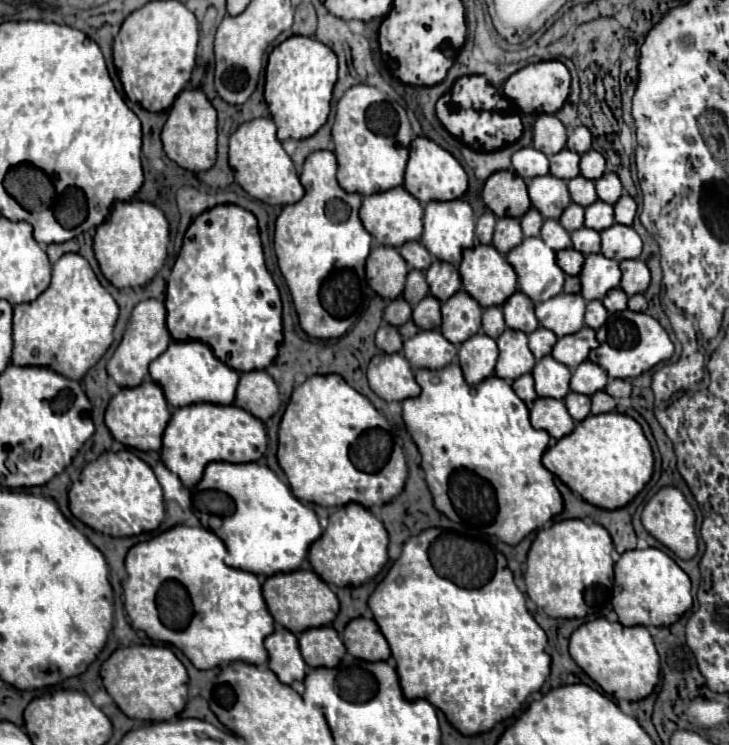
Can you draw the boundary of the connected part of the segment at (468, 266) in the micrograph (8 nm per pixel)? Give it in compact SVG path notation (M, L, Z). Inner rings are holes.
M492 245L466 249L460 263L464 289L482 307L500 307L516 291L516 273L512 265Z

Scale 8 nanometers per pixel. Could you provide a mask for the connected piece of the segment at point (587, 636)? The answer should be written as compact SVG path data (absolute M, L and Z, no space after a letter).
M594 619L580 625L570 635L570 655L576 665L594 681L598 687L618 699L638 701L652 693L658 683L660 661L654 647L654 641L646 627L624 627L620 623L610 623L606 619Z

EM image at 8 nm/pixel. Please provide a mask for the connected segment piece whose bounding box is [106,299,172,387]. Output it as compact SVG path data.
M146 299L142 303L138 303L130 315L130 321L126 325L124 337L120 341L120 345L116 347L114 355L110 357L110 361L106 363L106 373L120 385L120 387L136 387L144 381L146 373L148 373L148 365L150 361L154 361L160 353L166 351L166 347L170 345L172 337L166 329L166 309L164 303L158 299Z

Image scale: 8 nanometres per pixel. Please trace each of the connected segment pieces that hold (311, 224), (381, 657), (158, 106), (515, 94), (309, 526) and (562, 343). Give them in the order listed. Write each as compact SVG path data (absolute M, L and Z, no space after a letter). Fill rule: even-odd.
M332 151L310 153L300 183L306 191L304 197L294 205L286 205L276 219L274 251L304 333L314 339L336 339L356 323L360 307L366 303L364 263L372 249L372 237L358 219L362 197L346 193L336 181Z
M352 619L342 633L342 641L346 651L362 661L386 661L390 657L390 647L372 619Z
M150 1L142 9L130 13L114 39L114 65L122 81L124 93L130 101L140 103L148 111L168 111L176 95L190 81L196 63L196 43L198 43L198 21L190 9L180 1Z
M540 61L534 65L526 65L514 75L510 75L508 81L504 83L504 95L510 101L514 101L526 115L556 113L564 105L568 93L570 93L570 73L566 65L560 61Z
M208 463L202 475L202 481L196 487L216 489L216 491L196 491L192 497L194 511L196 511L196 517L200 515L200 521L204 523L204 527L214 531L226 543L226 549L228 549L226 565L234 569L250 571L254 575L274 575L274 573L296 571L304 561L308 547L322 533L316 513L308 505L300 503L292 495L290 487L284 481L280 481L276 473L270 471L266 465Z
M582 327L578 333L558 339L552 349L552 357L564 363L570 371L574 371L582 361L586 361L588 353L596 347L598 347L598 341L596 341L594 329Z

